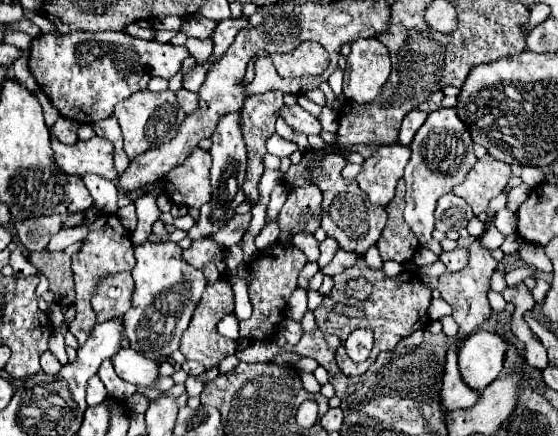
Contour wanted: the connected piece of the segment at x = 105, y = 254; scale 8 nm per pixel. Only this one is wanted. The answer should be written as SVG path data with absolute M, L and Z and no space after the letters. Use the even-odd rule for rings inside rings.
M101 213L91 225L91 233L85 239L83 249L73 255L73 273L75 273L75 309L77 315L73 323L69 325L69 331L77 337L79 345L83 345L89 339L91 329L97 325L95 311L91 307L91 295L95 293L95 287L99 287L99 279L105 279L107 275L115 275L119 271L133 271L135 257L133 257L133 245L129 239L129 231L121 225L119 217L115 213Z

